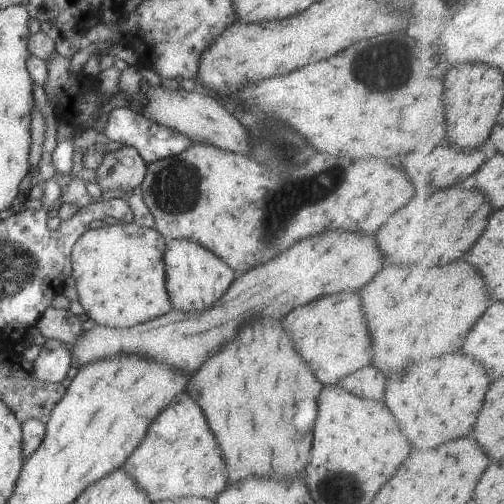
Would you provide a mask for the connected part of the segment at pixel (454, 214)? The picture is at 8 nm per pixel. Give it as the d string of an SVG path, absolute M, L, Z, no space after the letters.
M455 186L433 196L413 196L375 234L383 260L397 264L437 266L461 258L483 236L495 208L479 188L461 190Z

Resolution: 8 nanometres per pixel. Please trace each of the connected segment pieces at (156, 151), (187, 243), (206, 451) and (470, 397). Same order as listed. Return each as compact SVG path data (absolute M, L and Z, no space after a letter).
M127 107L113 108L106 114L106 122L104 124L103 134L107 140L123 144L125 147L136 148L139 156L146 163L179 154L179 152L193 144L184 134L147 120L141 113L136 113Z
M178 238L166 241L162 254L165 269L165 288L173 309L181 312L197 312L211 306L219 298L233 279L235 271L216 254L197 241Z
M187 394L180 396L166 406L149 425L141 442L133 449L133 452L125 459L121 467L136 482L136 485L145 491L151 502L183 497L213 498L213 492L221 492L227 482L227 470L221 460L221 450L215 444L215 438L205 424L205 418L201 414L199 406Z
M455 352L455 354L441 356L441 358L433 358L429 362L421 360L421 362L409 364L407 370L403 370L403 372L395 372L395 376L385 382L383 402L391 410L393 418L399 422L401 432L409 438L413 448L435 448L449 440L473 436L475 422L483 408L489 384L491 384L491 380L479 362L475 362L469 356L463 356L461 352Z

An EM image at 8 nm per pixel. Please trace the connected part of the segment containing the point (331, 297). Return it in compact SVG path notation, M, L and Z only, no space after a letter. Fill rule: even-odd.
M357 292L327 294L319 300L315 298L299 308L293 308L283 318L283 328L291 334L295 350L301 354L307 366L315 370L315 376L321 384L335 384L341 376L371 362L371 341Z

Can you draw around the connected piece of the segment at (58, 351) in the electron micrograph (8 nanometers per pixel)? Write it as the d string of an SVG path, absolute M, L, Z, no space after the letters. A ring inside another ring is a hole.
M45 339L31 364L37 380L55 384L66 376L71 362L70 350L65 343L60 340Z

